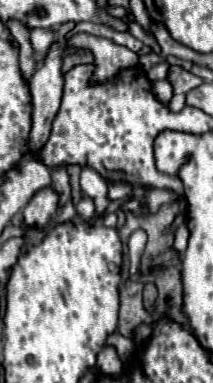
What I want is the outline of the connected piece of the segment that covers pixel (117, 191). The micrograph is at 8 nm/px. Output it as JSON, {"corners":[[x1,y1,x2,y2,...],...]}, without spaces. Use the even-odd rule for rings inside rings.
{"corners":[[108,183,108,201,118,201,124,199,126,195,130,195,132,187,128,187,128,183]]}

